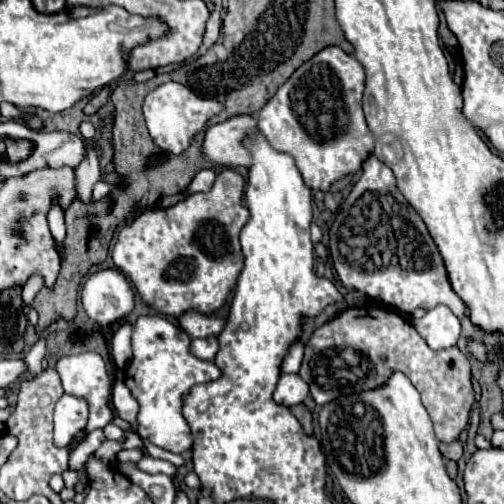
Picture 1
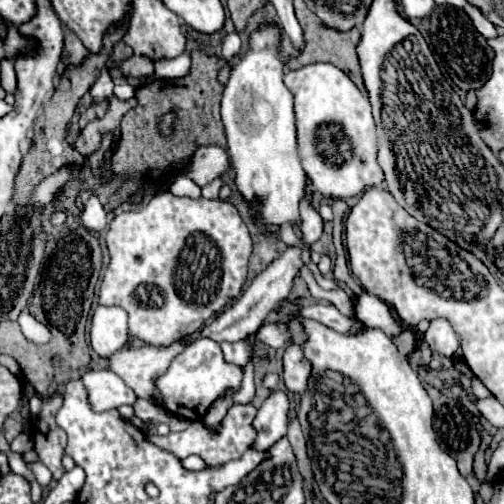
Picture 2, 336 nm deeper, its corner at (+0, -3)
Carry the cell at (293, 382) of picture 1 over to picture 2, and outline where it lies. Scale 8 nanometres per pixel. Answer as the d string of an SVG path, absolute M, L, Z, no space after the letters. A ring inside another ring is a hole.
M280 391L270 393L262 407L258 409L254 417L254 429L256 429L256 439L252 449L266 451L270 449L278 439L286 435L288 429L288 397Z

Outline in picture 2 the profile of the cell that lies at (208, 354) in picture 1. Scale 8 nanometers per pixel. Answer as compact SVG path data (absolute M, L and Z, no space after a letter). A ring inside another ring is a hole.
M236 341L236 343L222 343L222 351L224 351L224 359L228 363L240 365L244 367L250 359L256 357L256 345L250 345L248 341Z

